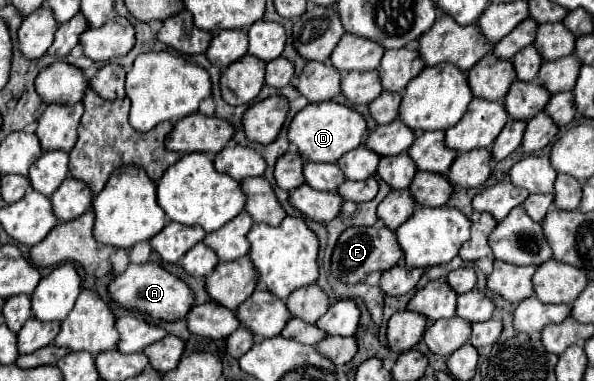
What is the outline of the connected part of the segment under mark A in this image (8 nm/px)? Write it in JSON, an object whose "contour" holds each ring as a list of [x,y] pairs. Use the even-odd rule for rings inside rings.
{"contour":[[[131,263],[125,273],[117,275],[111,281],[109,293],[113,301],[117,301],[119,305],[129,307],[141,315],[149,315],[151,319],[161,319],[161,321],[185,319],[185,313],[189,313],[189,309],[195,303],[195,295],[191,287],[183,279],[175,277],[173,273],[169,273],[167,269],[155,263],[147,263],[147,265]]]}

